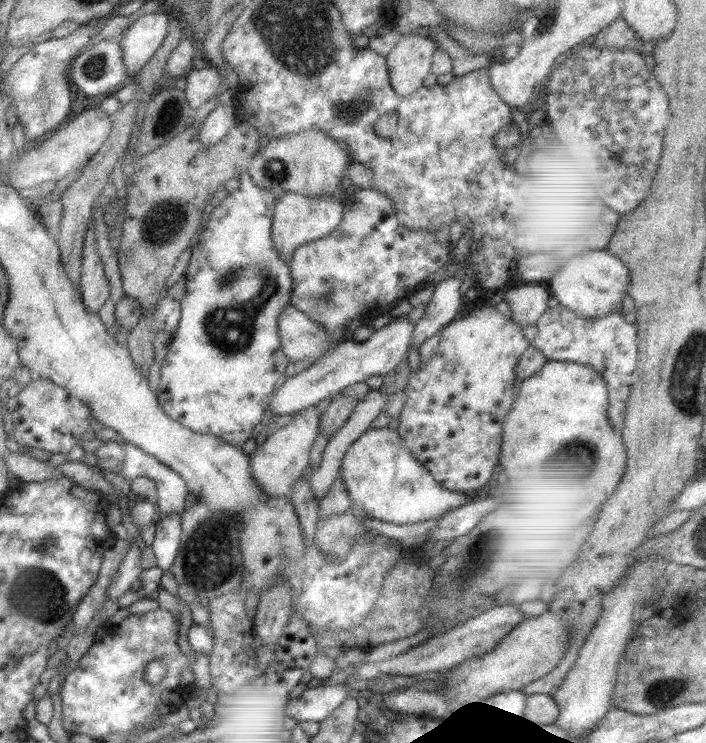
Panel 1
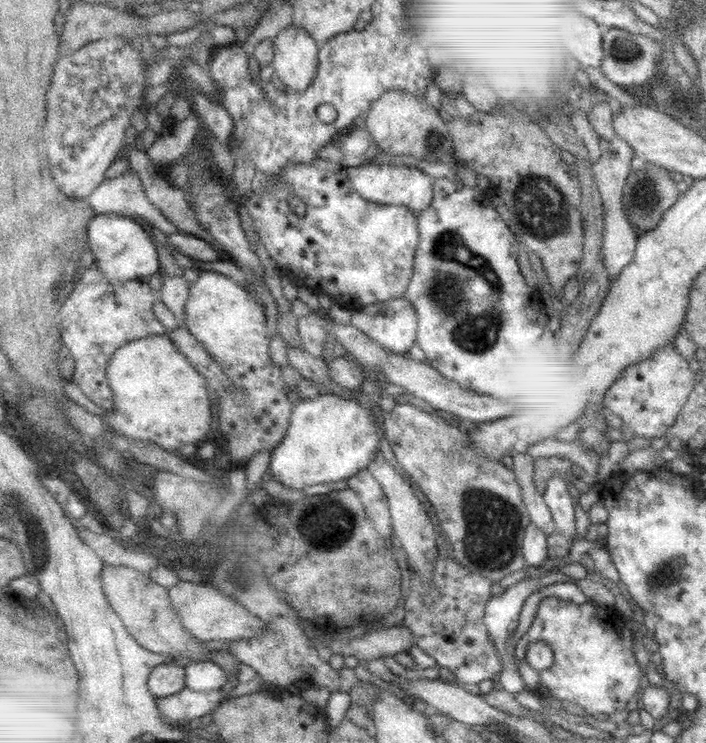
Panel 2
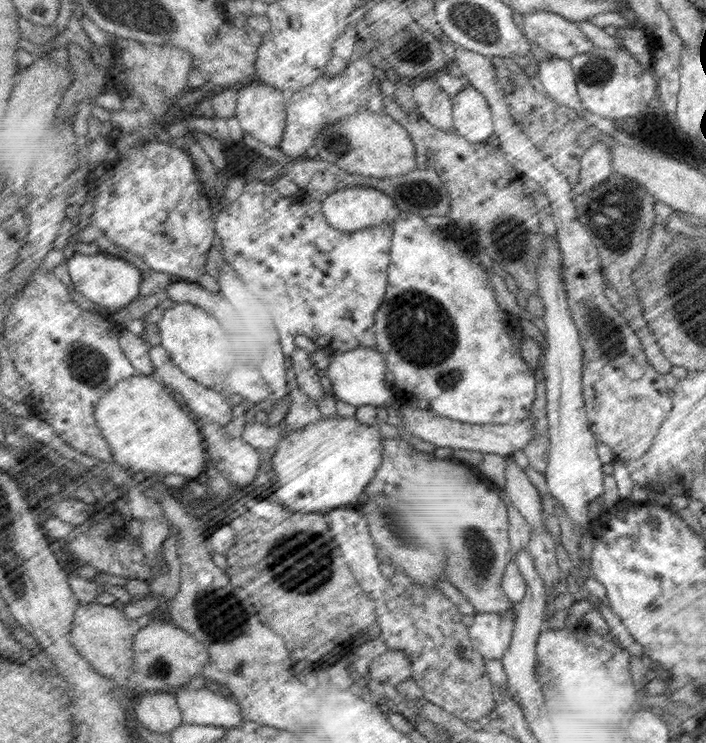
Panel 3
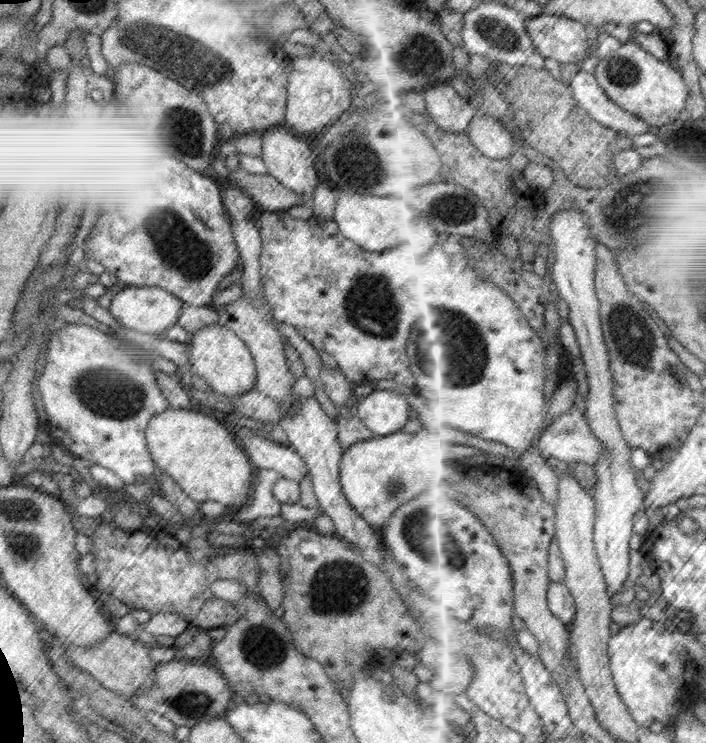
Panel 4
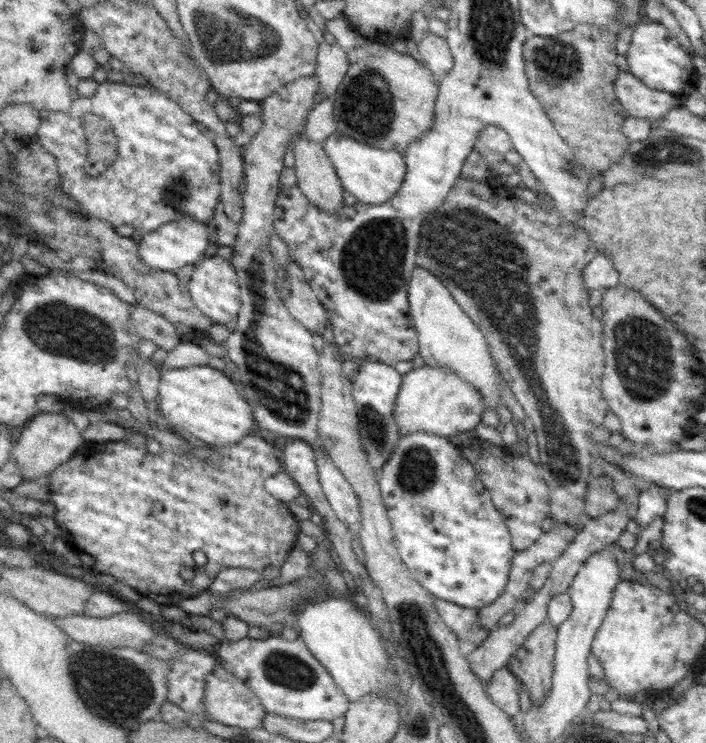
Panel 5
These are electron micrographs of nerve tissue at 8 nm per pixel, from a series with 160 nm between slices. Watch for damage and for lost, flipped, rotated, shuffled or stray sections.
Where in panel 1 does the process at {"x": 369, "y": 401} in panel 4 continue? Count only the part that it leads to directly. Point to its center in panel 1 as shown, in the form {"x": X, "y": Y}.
{"x": 303, "y": 340}

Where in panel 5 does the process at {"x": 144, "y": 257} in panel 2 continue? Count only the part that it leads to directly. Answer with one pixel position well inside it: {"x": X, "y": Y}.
{"x": 173, "y": 245}

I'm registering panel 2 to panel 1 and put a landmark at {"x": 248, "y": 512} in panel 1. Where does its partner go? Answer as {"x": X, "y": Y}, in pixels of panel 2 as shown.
{"x": 450, "y": 492}

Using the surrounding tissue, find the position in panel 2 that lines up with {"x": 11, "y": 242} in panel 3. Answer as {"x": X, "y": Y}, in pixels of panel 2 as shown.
{"x": 41, "y": 199}

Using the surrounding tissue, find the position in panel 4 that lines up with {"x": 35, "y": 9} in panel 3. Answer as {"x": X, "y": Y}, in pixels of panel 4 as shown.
{"x": 53, "y": 47}

